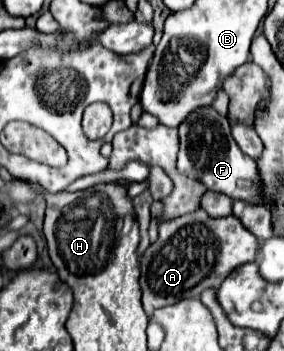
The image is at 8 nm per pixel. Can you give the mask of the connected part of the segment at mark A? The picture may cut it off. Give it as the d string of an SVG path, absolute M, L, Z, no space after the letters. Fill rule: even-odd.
M206 211L182 215L174 221L160 225L160 235L144 255L140 265L142 303L148 317L152 311L164 305L172 305L178 299L196 299L206 287L220 287L226 275L250 261L258 259L258 239L234 217L212 219Z

